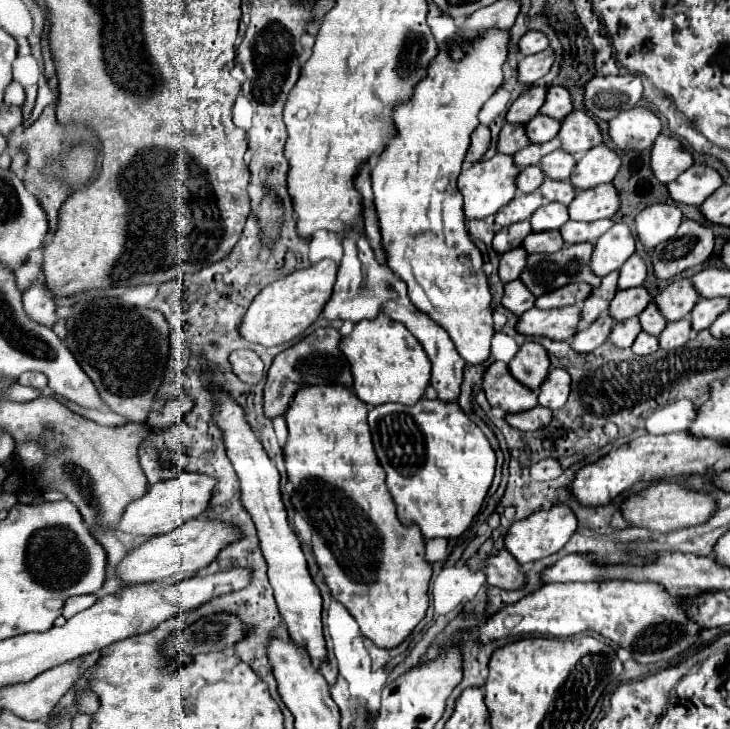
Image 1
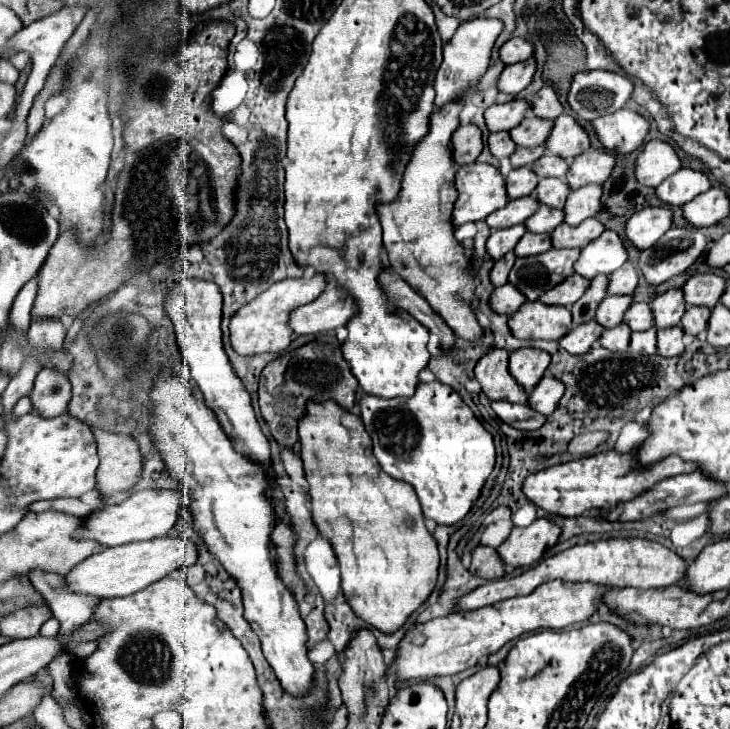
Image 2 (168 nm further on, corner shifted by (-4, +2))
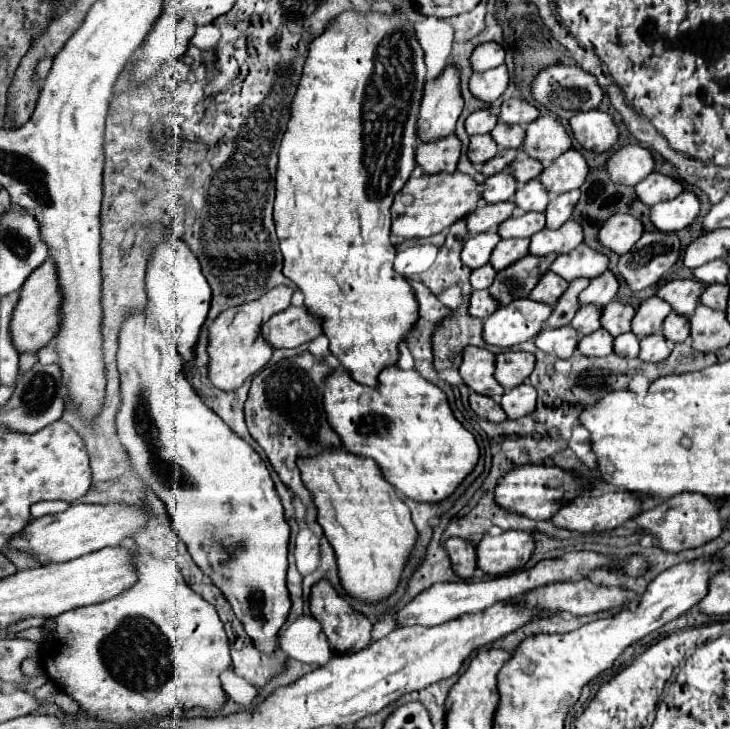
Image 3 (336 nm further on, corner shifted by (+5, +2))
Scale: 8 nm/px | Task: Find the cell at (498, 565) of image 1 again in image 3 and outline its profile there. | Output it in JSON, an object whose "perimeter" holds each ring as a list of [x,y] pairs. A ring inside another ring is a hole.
{"perimeter":[[[451,536],[445,540],[445,550],[449,554],[449,560],[451,560],[451,566],[453,570],[457,572],[459,578],[467,580],[473,576],[475,568],[477,568],[477,562],[475,562],[475,546],[457,538],[457,536]]]}

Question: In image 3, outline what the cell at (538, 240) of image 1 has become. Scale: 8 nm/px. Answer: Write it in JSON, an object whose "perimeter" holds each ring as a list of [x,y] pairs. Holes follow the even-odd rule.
{"perimeter":[[[513,238],[513,240],[501,240],[493,254],[491,254],[491,264],[493,268],[499,272],[503,268],[507,268],[509,264],[521,260],[523,256],[529,254],[529,238]]]}

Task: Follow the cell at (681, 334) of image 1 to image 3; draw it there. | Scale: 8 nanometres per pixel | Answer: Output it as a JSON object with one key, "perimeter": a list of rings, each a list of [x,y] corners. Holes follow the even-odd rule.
{"perimeter":[[[653,334],[653,336],[645,336],[639,340],[641,344],[641,352],[639,358],[643,362],[661,362],[671,354],[671,348],[665,340],[663,334]]]}

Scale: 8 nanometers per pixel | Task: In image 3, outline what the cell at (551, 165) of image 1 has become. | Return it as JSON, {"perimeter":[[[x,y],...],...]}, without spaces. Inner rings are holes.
{"perimeter":[[[523,158],[523,160],[515,160],[511,166],[509,166],[509,172],[513,174],[513,178],[517,180],[519,186],[523,186],[525,182],[537,178],[543,170],[543,164],[533,160],[533,158]]]}

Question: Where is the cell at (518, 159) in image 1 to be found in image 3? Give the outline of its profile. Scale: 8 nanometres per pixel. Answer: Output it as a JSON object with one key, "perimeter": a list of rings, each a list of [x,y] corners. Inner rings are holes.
{"perimeter":[[[499,150],[497,152],[497,156],[493,158],[493,160],[489,160],[487,164],[483,164],[481,168],[479,168],[479,172],[483,174],[483,176],[493,176],[493,174],[497,174],[497,172],[501,172],[501,170],[507,170],[509,168],[509,164],[513,162],[513,158],[515,158],[515,154],[517,154],[517,150]]]}

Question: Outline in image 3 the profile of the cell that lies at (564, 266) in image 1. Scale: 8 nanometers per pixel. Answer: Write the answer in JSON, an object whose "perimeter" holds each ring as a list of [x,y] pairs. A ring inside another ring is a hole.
{"perimeter":[[[557,254],[549,256],[531,256],[517,260],[515,264],[507,266],[505,270],[497,272],[495,282],[489,288],[489,294],[499,302],[499,306],[505,306],[517,298],[529,296],[529,292],[535,288],[537,280],[549,270],[551,262],[557,258]]]}

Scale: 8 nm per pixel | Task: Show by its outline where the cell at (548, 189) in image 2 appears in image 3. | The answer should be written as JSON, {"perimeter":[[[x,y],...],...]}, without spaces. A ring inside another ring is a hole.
{"perimeter":[[[531,180],[527,182],[521,190],[515,192],[513,202],[517,208],[521,208],[523,212],[535,210],[535,212],[545,212],[547,204],[549,204],[549,194],[547,190],[541,186],[539,180]]]}

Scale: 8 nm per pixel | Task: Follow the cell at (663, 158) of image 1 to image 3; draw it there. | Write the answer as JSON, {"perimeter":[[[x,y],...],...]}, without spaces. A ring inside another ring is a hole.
{"perimeter":[[[629,144],[611,154],[605,164],[605,170],[609,172],[609,178],[615,184],[635,186],[653,172],[653,166],[655,162],[649,150],[639,144]]]}

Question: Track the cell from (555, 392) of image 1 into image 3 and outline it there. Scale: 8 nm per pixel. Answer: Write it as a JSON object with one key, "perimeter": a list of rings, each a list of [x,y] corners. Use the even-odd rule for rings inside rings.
{"perimeter":[[[521,384],[509,392],[505,392],[499,398],[499,404],[503,408],[503,412],[507,414],[507,418],[521,418],[533,412],[537,402],[537,390],[529,384]]]}

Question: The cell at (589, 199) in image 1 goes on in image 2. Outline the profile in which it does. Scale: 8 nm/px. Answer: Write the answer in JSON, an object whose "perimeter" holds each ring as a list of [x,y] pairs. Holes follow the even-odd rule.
{"perimeter":[[[588,184],[570,192],[564,206],[564,212],[566,212],[564,222],[570,226],[576,226],[586,218],[596,216],[600,210],[602,210],[602,186]]]}

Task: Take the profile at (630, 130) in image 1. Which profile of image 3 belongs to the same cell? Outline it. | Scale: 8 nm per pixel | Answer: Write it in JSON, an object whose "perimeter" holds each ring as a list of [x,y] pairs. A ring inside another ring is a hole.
{"perimeter":[[[599,110],[579,112],[569,120],[569,126],[575,140],[583,146],[583,150],[589,152],[607,152],[619,138],[613,118]]]}

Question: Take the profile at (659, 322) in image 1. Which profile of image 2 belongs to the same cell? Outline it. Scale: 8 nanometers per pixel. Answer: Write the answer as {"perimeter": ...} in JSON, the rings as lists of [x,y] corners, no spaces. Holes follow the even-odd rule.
{"perimeter":[[[646,302],[632,304],[628,308],[628,312],[624,314],[624,322],[632,330],[650,330],[650,328],[654,328],[654,316],[650,312],[650,304],[646,304]]]}

